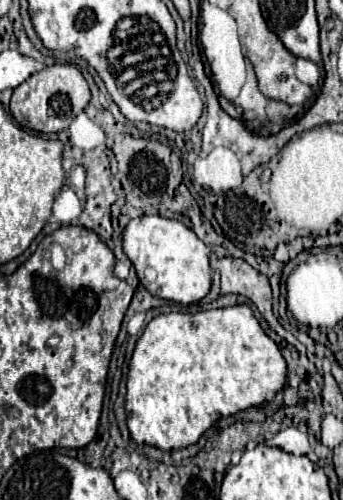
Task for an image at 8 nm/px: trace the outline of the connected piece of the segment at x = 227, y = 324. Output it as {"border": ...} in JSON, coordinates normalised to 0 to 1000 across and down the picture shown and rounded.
{"border":[[[676,610],[577,626],[484,626],[449,634],[397,682],[367,762],[367,850],[402,890],[531,898],[566,890],[641,834],[787,802],[834,770],[834,722],[770,666],[723,610]]]}

